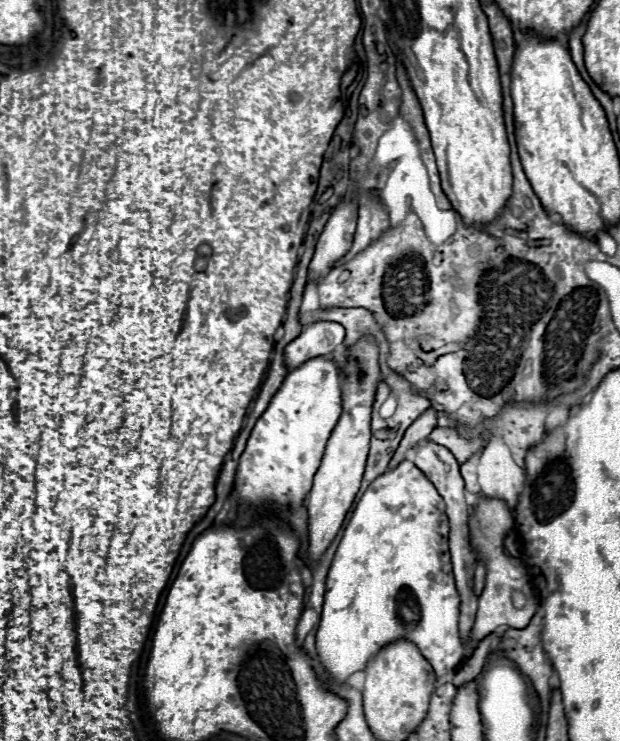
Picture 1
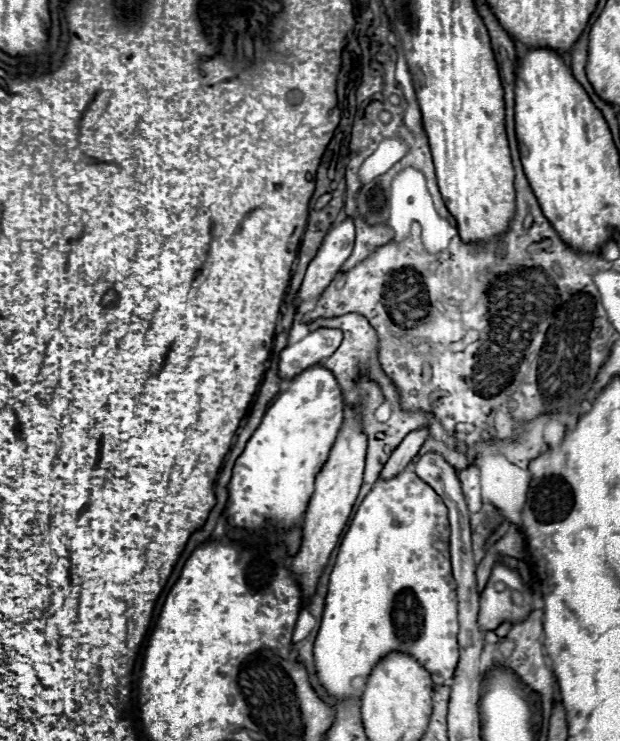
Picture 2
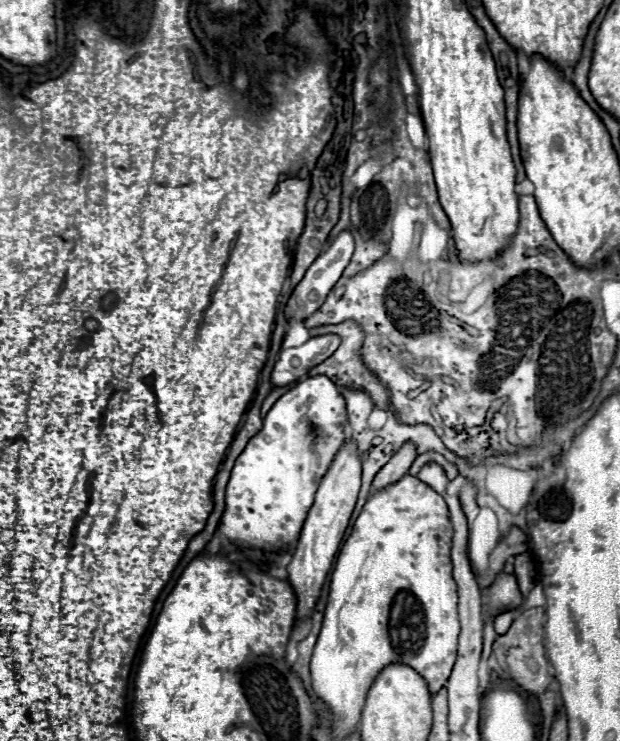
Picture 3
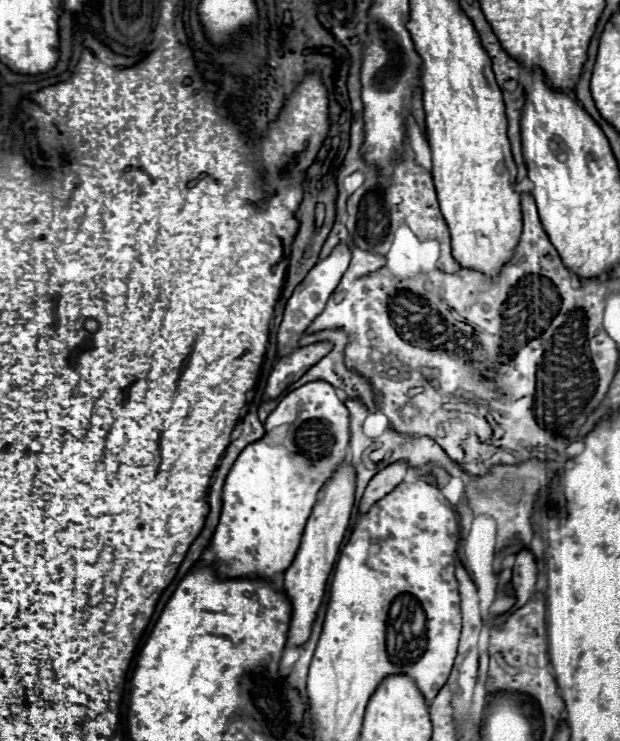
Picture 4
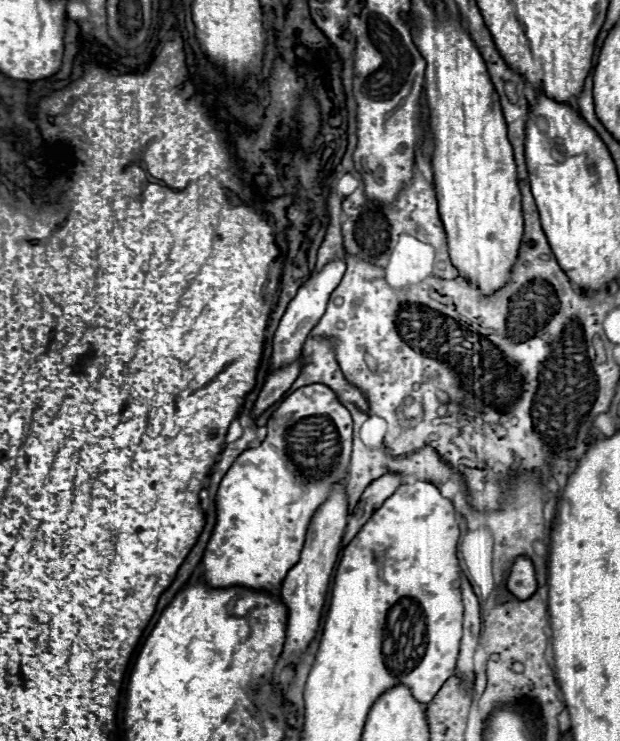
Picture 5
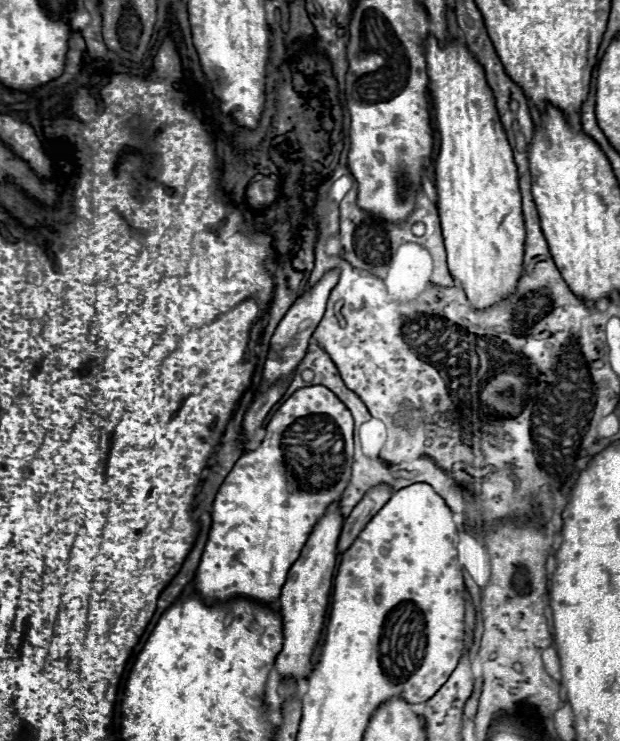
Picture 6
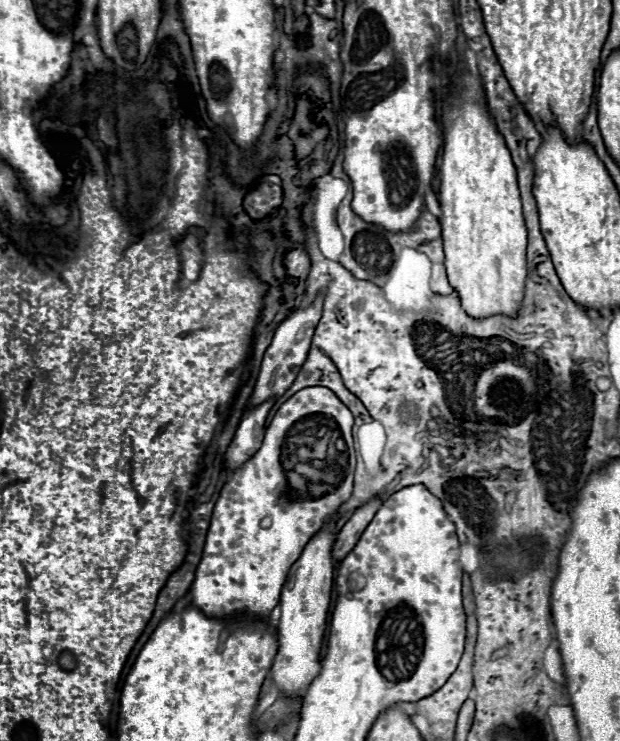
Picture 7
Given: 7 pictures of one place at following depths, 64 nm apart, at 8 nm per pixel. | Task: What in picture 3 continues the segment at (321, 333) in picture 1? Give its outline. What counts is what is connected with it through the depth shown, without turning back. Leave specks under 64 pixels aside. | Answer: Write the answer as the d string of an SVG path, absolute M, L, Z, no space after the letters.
M322 334L306 340L298 348L286 348L282 350L274 372L272 372L272 384L274 386L286 386L300 376L308 374L320 360L326 360L332 356L332 352L340 346L338 334Z

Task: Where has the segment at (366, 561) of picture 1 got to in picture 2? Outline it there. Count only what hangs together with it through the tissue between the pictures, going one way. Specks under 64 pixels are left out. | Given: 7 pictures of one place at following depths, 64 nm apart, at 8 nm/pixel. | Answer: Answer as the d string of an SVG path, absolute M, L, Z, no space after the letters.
M406 466L402 472L388 480L376 480L374 488L358 506L336 554L330 572L328 594L320 630L314 642L314 662L322 686L334 698L360 696L352 688L352 678L368 676L370 670L386 654L400 650L412 654L430 674L436 686L454 676L460 660L458 650L458 600L456 582L450 576L448 554L448 512L442 498Z

